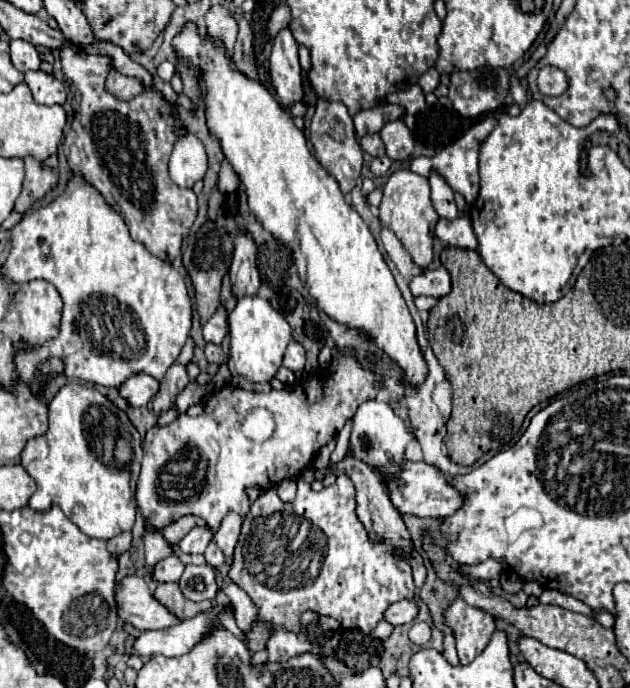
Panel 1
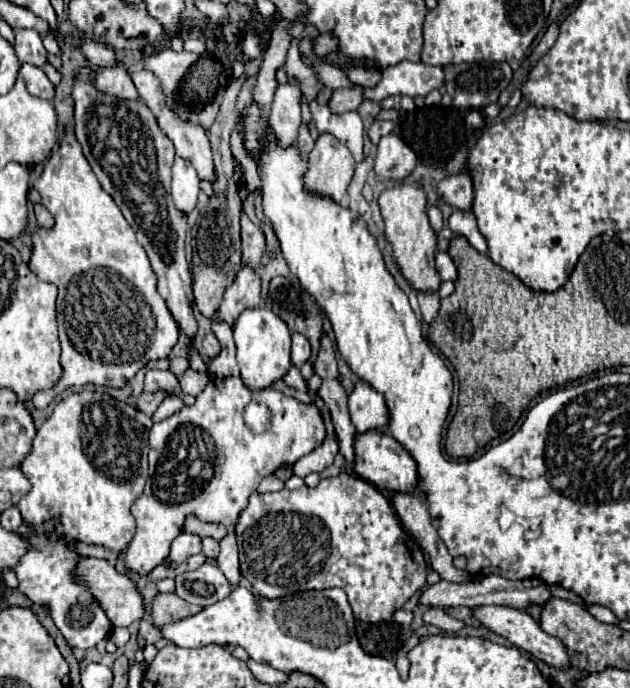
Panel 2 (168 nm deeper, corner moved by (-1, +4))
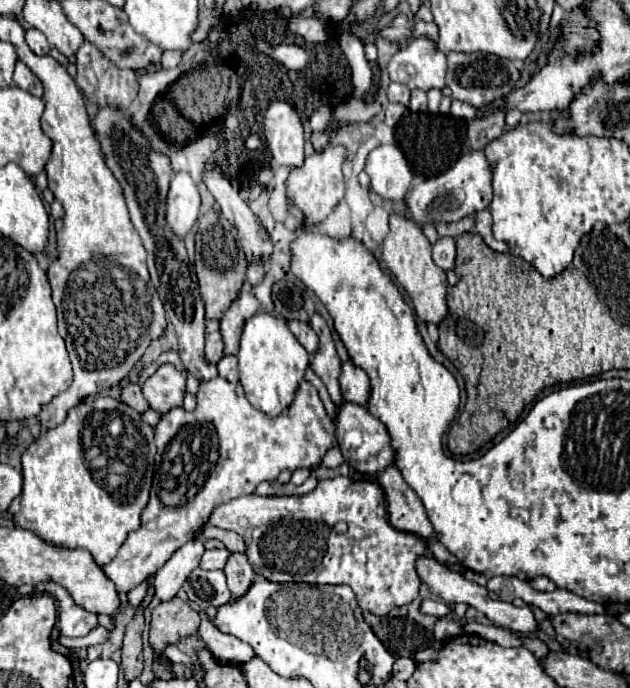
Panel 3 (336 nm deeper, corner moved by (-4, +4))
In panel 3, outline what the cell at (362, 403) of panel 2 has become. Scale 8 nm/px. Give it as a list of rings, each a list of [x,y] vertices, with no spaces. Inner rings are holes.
[[[344,361],[340,373],[340,391],[346,401],[366,405],[370,395],[370,383],[368,375],[364,375],[364,369],[356,367],[352,361]]]

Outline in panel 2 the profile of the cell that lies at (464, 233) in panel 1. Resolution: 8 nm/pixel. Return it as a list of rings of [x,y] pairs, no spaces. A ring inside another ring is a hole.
[[[453,211],[451,217],[449,217],[449,227],[451,227],[451,231],[453,231],[455,235],[467,237],[467,241],[469,241],[479,253],[487,253],[485,237],[479,233],[475,215],[473,215],[471,211]]]

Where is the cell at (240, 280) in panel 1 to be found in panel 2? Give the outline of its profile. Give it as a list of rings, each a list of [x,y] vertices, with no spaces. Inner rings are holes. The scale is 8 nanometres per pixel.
[[[243,265],[243,269],[237,273],[237,279],[225,289],[223,303],[217,315],[229,325],[233,325],[241,311],[257,307],[259,301],[261,301],[261,279],[255,269]]]

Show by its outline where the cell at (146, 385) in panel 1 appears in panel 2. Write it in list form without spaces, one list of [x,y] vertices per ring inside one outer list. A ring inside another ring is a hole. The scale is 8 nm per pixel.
[[[147,369],[145,373],[145,391],[155,393],[159,389],[167,389],[169,393],[175,393],[179,381],[171,371],[159,371],[159,369]]]

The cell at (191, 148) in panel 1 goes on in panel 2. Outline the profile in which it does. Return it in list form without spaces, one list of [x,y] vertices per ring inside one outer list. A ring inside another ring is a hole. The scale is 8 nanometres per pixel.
[[[175,157],[173,163],[173,201],[177,209],[191,213],[197,203],[199,193],[199,177],[195,167],[181,157]]]

